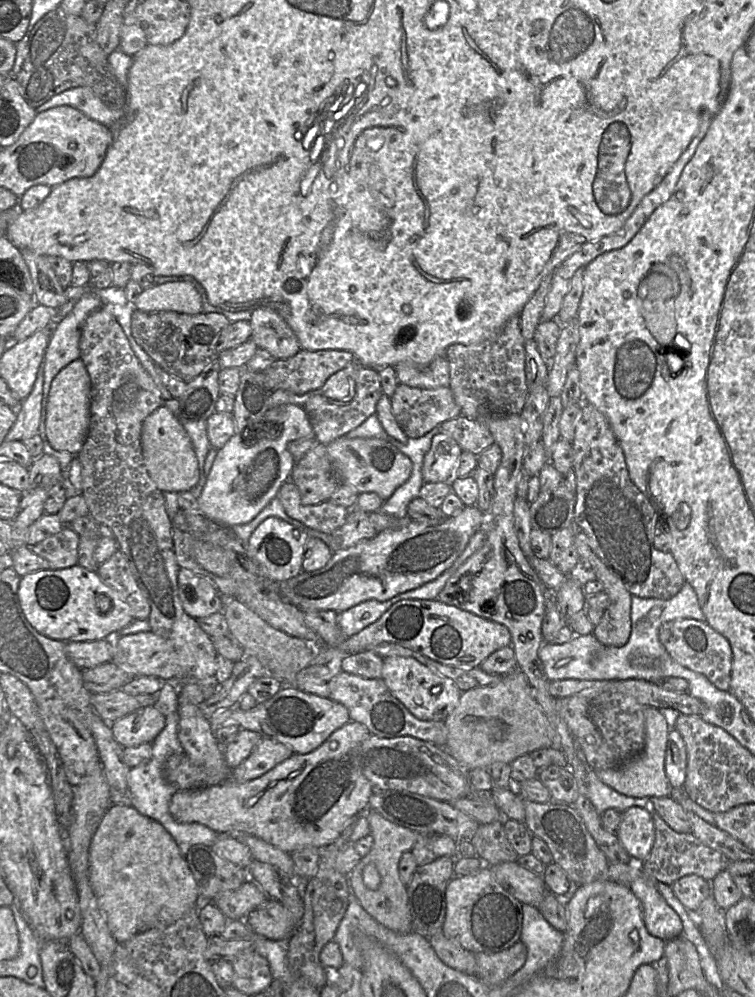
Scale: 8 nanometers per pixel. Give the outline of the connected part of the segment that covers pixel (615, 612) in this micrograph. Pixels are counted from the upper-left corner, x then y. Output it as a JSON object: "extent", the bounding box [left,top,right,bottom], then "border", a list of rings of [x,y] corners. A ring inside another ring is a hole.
{"extent":[580,552,632,647],"border":[[[594,552],[592,561],[583,561],[582,559],[580,559],[580,561],[590,565],[596,575],[596,580],[601,582],[603,592],[605,592],[609,598],[609,604],[607,608],[604,609],[600,622],[594,626],[592,633],[597,640],[605,646],[621,647],[628,641],[631,633],[630,611],[632,594],[630,594],[623,583],[603,565]]]}

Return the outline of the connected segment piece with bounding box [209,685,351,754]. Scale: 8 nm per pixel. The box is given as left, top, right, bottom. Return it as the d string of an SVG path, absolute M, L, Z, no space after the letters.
M284 685L273 697L263 703L257 703L250 710L244 711L237 705L216 711L209 719L213 730L225 724L236 724L241 729L257 732L263 738L280 742L298 754L308 754L315 750L334 731L349 721L349 711L343 704L328 697L300 691L292 685Z

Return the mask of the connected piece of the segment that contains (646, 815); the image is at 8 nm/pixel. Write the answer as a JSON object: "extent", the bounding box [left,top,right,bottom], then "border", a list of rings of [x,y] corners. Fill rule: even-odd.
{"extent":[615,808,655,863],"border":[[[628,808],[622,812],[622,820],[615,833],[633,861],[641,863],[649,855],[655,840],[652,809]]]}

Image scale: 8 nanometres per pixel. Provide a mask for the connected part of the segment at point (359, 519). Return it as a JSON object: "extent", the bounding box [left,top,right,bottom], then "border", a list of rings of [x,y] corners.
{"extent":[330,508,377,552],"border":[[[352,508],[345,524],[331,534],[330,550],[336,552],[347,549],[373,538],[377,533],[369,520],[369,513]]]}

